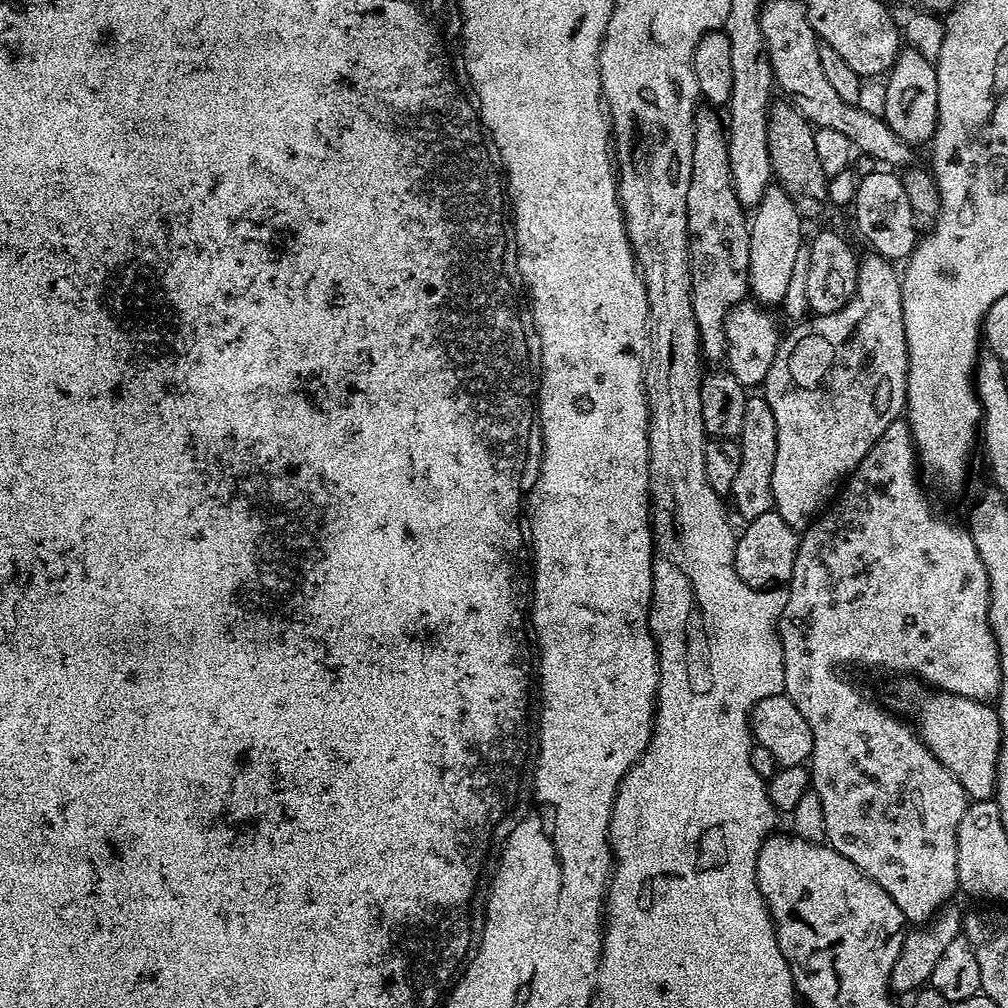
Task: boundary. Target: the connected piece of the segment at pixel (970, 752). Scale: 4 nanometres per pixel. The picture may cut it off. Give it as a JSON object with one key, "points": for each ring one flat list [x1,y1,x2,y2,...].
{"points":[[916,678,897,680,900,681,893,686,892,697,886,700,887,707,893,713,905,714,904,712,909,712,913,716,911,719,914,721,916,731,920,734,920,739,934,756,958,778,958,782,962,782,962,786,973,801,993,799,996,795,996,767,1000,753,1000,719,995,707,991,703,971,700,953,692,929,690]]}

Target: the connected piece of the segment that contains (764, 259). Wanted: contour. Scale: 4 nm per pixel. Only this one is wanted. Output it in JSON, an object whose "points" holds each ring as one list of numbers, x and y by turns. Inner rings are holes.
{"points":[[769,186,766,194,755,205,754,215,750,220,750,266,748,278,750,292,761,305,780,306,786,294,793,273,794,261,798,248,802,244,800,238,802,217,796,204,788,197,788,193,780,186],[756,212,756,216,755,216]]}

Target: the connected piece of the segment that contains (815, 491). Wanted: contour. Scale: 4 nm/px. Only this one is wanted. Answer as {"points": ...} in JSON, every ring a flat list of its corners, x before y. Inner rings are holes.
{"points":[[868,254,868,257,859,261,860,269,858,270,858,282,854,294,850,298,850,302,846,302,846,306,842,306,842,310,838,310,834,314,826,314,825,316,813,315,811,318,805,318,799,321,794,328,789,332,783,333,778,350,774,354,774,362,770,366,770,370,766,374,764,383,762,385,762,395,764,401,770,406,770,410,774,410,774,422,778,430,778,450,774,454,774,474,772,475,772,503,774,510,780,515,782,520,786,522,786,526,795,528,797,530,803,529,805,526,812,523,814,517,837,495,838,489,847,481,848,477,852,475,852,471,856,469,862,462,862,458,866,458,866,454,874,446,874,442,878,442,878,438,882,438,882,434,886,434,886,426,890,426,890,422,901,419,902,413,905,411,908,402,908,347,906,346,906,326,902,322,902,286,900,285,902,276,898,271,897,265,893,261,886,260,882,256,875,254]]}

